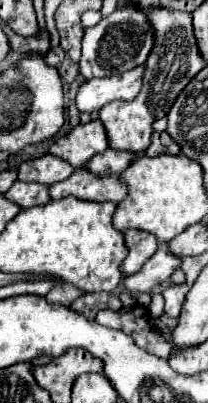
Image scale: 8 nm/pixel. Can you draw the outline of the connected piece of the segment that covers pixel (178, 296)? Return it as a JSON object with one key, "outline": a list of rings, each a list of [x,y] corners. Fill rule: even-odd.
{"outline":[[[187,284],[165,288],[163,296],[165,296],[165,314],[167,314],[167,316],[171,316],[171,318],[177,318],[177,316],[179,316],[187,292],[189,292]]]}

